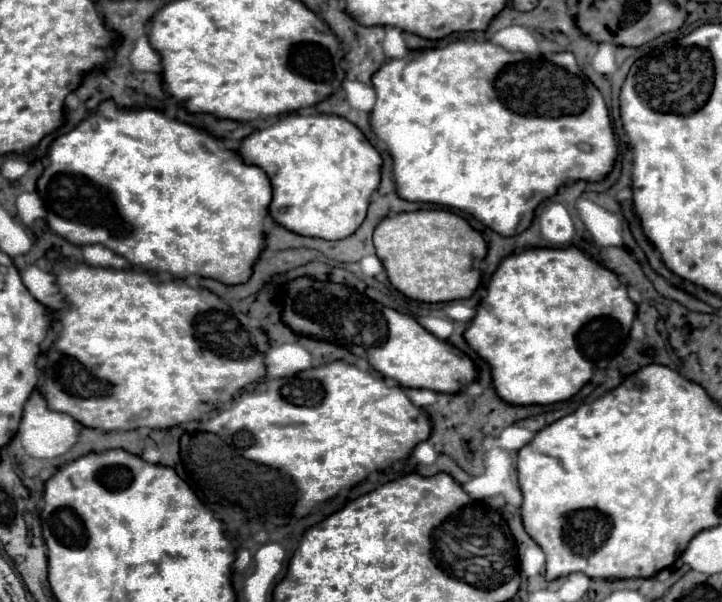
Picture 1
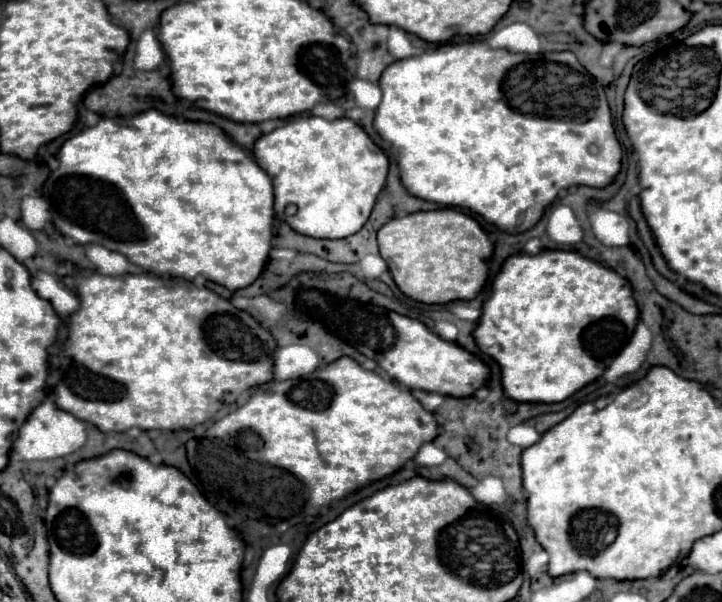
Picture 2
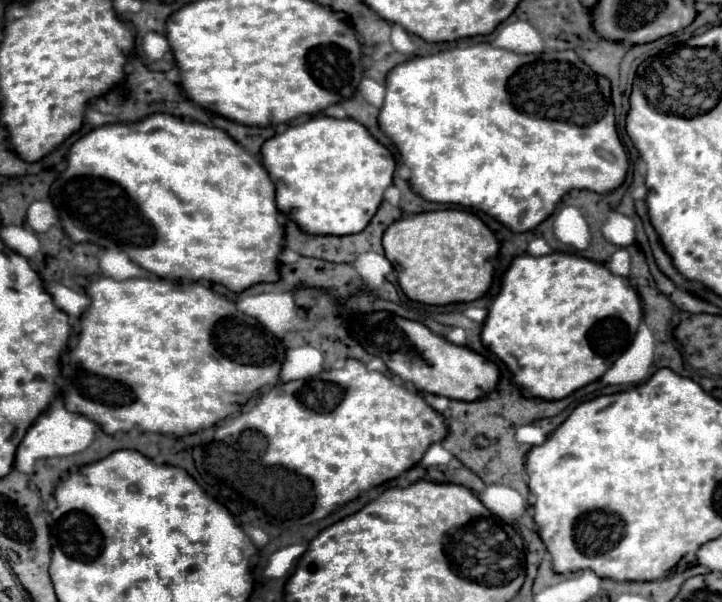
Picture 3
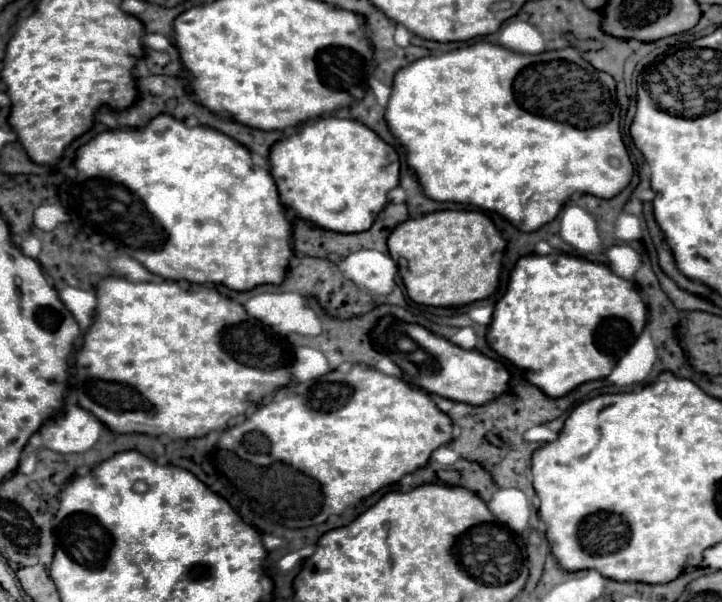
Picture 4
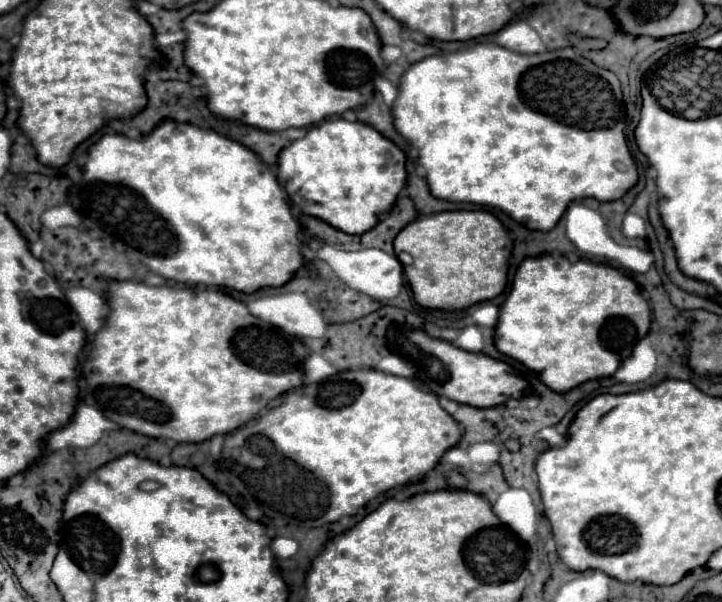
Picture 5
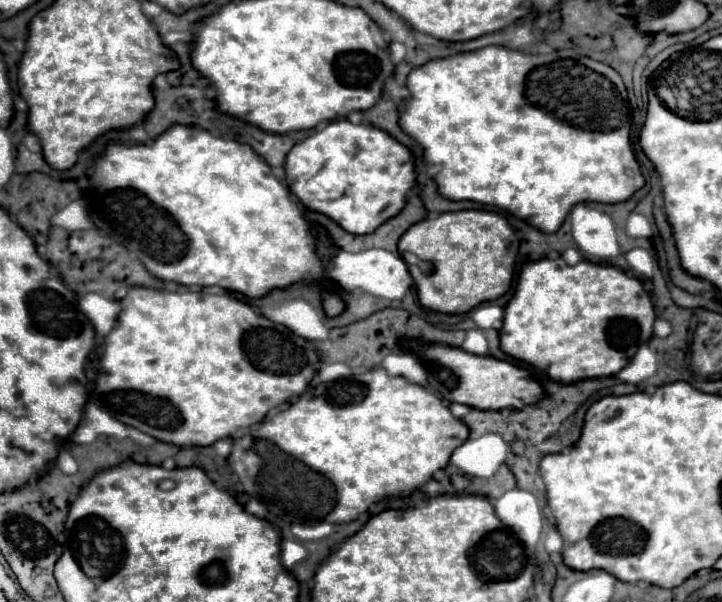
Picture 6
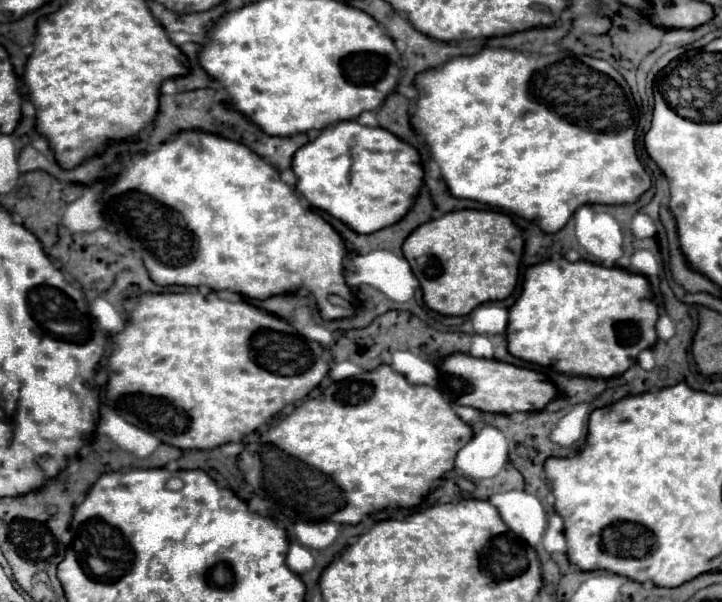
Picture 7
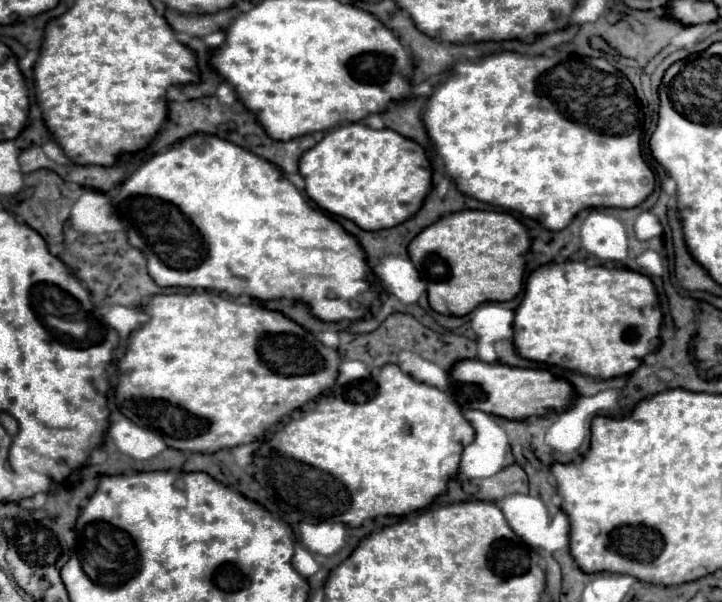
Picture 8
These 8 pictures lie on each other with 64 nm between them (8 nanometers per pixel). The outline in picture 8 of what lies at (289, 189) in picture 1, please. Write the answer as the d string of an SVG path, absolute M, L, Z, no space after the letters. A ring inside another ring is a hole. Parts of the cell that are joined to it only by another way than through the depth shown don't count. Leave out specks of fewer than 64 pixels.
M360 122L342 124L328 130L326 136L316 146L302 152L298 170L304 178L304 192L308 194L312 202L316 202L322 210L334 216L352 220L354 224L358 224L362 230L368 230L368 232L398 226L410 216L414 216L420 210L428 188L432 186L430 182L432 168L420 144L400 136L394 130L388 130L388 128L372 130Z

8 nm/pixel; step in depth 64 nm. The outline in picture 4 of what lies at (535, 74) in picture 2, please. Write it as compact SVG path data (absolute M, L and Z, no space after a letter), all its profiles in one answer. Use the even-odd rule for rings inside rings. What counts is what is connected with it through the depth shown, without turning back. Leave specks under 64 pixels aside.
M479 39L464 43L461 47L446 52L442 56L426 56L420 58L406 68L400 68L394 76L392 82L392 94L384 112L384 120L388 124L390 134L400 140L400 144L406 150L406 162L408 166L416 172L416 178L424 190L424 194L436 202L460 202L460 204L472 204L480 210L486 212L496 212L502 218L506 218L512 226L516 226L522 232L532 232L548 224L550 220L556 218L560 212L562 204L574 194L574 192L586 192L594 194L598 198L612 198L618 192L622 192L632 174L632 162L628 158L628 152L624 148L620 128L618 128L618 116L620 110L614 100L616 92L616 82L610 74L598 72L588 64L586 60L580 58L576 48L564 48L564 50L554 50L554 52L542 52L542 54L516 54L512 50L506 50L498 44Z

